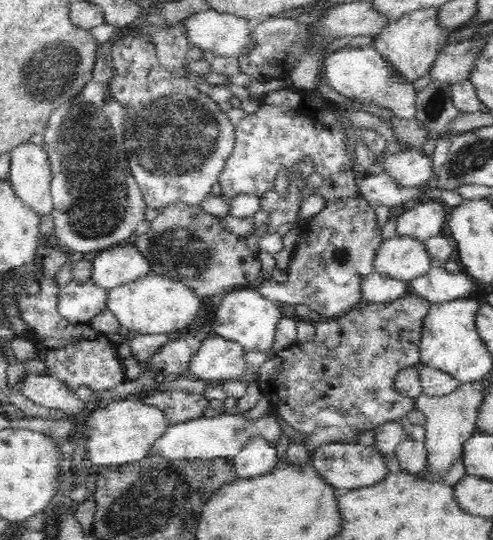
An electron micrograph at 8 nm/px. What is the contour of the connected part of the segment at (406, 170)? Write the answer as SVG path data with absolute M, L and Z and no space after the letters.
M403 147L403 151L384 158L377 169L391 172L399 186L419 190L436 175L434 165L433 156L425 155L422 149Z

